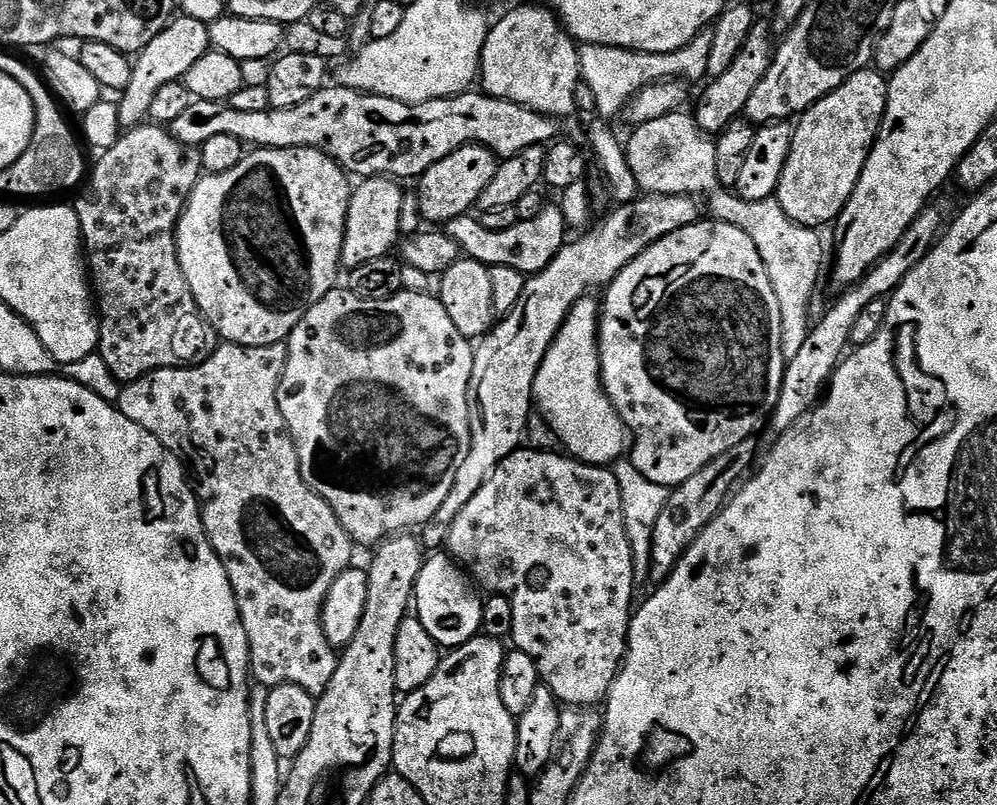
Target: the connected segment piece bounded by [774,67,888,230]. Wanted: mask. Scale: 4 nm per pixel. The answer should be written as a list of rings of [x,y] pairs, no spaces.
[[[866,67],[848,77],[848,81],[838,90],[826,94],[814,106],[801,112],[792,129],[792,145],[782,170],[782,178],[776,187],[774,199],[781,204],[789,219],[802,227],[820,230],[823,224],[831,225],[840,219],[842,210],[858,186],[858,178],[866,166],[876,137],[880,135],[880,124],[884,121],[884,111],[888,105],[888,80],[885,73]]]

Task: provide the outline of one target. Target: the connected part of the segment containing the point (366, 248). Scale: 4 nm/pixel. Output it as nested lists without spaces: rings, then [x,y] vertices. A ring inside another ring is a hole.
[[[370,176],[353,187],[340,259],[345,269],[362,266],[362,262],[374,262],[374,258],[382,258],[393,251],[396,239],[398,244],[402,236],[399,219],[404,194],[405,189],[395,179],[386,176]]]

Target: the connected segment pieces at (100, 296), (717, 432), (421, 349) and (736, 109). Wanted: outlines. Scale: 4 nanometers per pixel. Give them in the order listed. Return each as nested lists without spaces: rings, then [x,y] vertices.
[[[145,122],[127,129],[110,150],[99,153],[98,159],[96,169],[91,169],[79,193],[81,196],[74,201],[82,252],[98,301],[98,354],[121,385],[158,368],[190,368],[206,362],[216,352],[218,337],[211,322],[200,312],[190,282],[182,274],[176,249],[176,227],[202,175],[199,147],[184,144],[167,127]]]
[[[713,218],[701,219],[699,224],[691,224],[682,230],[674,230],[674,234],[666,234],[666,238],[662,238],[658,242],[654,242],[642,254],[638,254],[638,258],[634,258],[623,268],[619,274],[613,278],[612,283],[607,285],[605,296],[602,296],[602,311],[600,313],[600,377],[604,380],[604,389],[610,398],[610,402],[618,410],[618,414],[624,419],[625,426],[628,427],[630,433],[630,457],[632,456],[632,464],[637,468],[635,471],[649,484],[656,484],[660,488],[669,490],[678,487],[682,482],[686,482],[686,478],[694,478],[694,474],[698,474],[698,470],[702,470],[702,466],[706,466],[710,462],[714,462],[714,458],[718,458],[718,454],[726,454],[726,450],[730,450],[734,446],[738,446],[738,442],[755,437],[756,431],[760,427],[765,427],[766,421],[771,417],[772,411],[776,409],[776,403],[780,397],[782,390],[782,378],[784,377],[784,366],[786,361],[782,354],[782,315],[778,306],[778,297],[774,292],[774,286],[767,274],[767,268],[763,264],[762,258],[759,256],[758,250],[750,237],[747,236],[738,226],[724,224],[720,220]]]
[[[333,290],[325,294],[313,308],[304,313],[302,322],[298,322],[298,326],[294,326],[288,336],[288,357],[278,386],[278,410],[282,410],[288,433],[292,435],[302,478],[330,505],[334,514],[338,514],[338,522],[342,522],[357,545],[376,546],[389,536],[419,529],[430,518],[434,518],[434,514],[438,514],[438,506],[446,502],[446,494],[450,494],[450,486],[454,486],[454,477],[462,462],[466,462],[466,454],[470,450],[468,387],[474,370],[474,344],[458,334],[454,322],[450,322],[450,314],[446,314],[446,306],[442,306],[440,299],[427,291],[402,290],[385,300],[367,300],[351,290],[340,291]]]
[[[757,22],[750,30],[750,38],[746,38],[738,58],[726,70],[726,74],[718,74],[707,81],[708,89],[700,96],[694,109],[697,125],[707,134],[718,134],[730,126],[730,122],[744,116],[746,102],[750,102],[750,94],[758,87],[758,82],[766,78],[766,70],[770,70],[774,55],[774,28],[771,23]]]

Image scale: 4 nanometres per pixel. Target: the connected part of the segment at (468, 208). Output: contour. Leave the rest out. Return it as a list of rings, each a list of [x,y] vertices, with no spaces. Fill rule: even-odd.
[[[468,144],[442,158],[442,162],[430,166],[430,170],[426,170],[418,180],[423,219],[428,222],[433,220],[436,226],[444,226],[454,218],[471,213],[477,207],[482,190],[490,186],[490,178],[494,178],[497,163],[498,157],[490,149],[483,148],[481,144]]]

